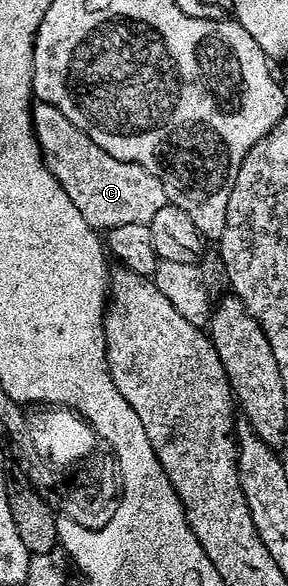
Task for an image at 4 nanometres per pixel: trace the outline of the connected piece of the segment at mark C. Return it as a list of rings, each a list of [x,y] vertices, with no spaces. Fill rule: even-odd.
[[[43,103],[33,104],[32,125],[36,128],[40,154],[44,157],[46,167],[52,172],[54,179],[58,179],[62,191],[70,195],[70,203],[74,203],[74,207],[82,211],[82,219],[86,219],[86,223],[90,223],[93,229],[107,231],[114,227],[123,227],[125,223],[147,225],[150,219],[154,219],[157,211],[169,204],[166,191],[157,177],[134,163],[126,163],[122,159],[114,159],[114,155],[106,155],[106,151],[102,151],[102,147],[98,147],[94,139],[74,127],[74,123],[70,123],[70,119],[66,119],[66,115],[58,111],[58,107]]]

